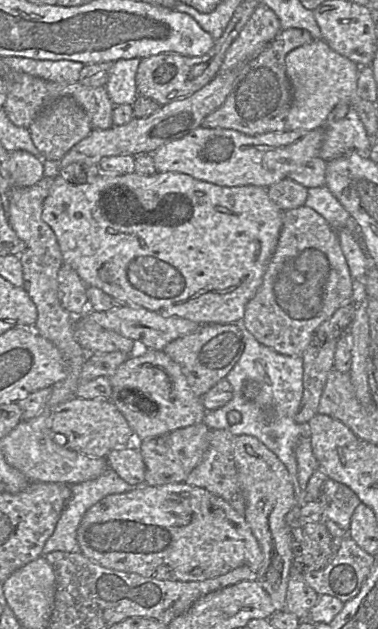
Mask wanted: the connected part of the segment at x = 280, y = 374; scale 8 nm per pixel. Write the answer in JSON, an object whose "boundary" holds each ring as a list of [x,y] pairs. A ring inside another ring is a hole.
{"boundary":[[[243,328],[244,350],[227,374],[226,378],[233,388],[232,399],[224,406],[207,411],[202,422],[210,429],[225,429],[230,431],[234,436],[250,435],[261,441],[270,451],[272,451],[280,461],[286,466],[297,496],[297,502],[305,496],[300,488],[298,481],[298,464],[295,455],[296,445],[299,440],[308,435],[308,425],[300,424],[295,421],[295,416],[299,410],[303,397],[303,359],[302,356],[287,356],[276,352],[275,350],[261,344],[249,331]],[[255,381],[260,385],[260,392],[253,400],[247,399],[243,394],[243,388],[246,382]],[[231,411],[237,411],[241,414],[241,421],[235,425],[228,422],[228,414]]]}

